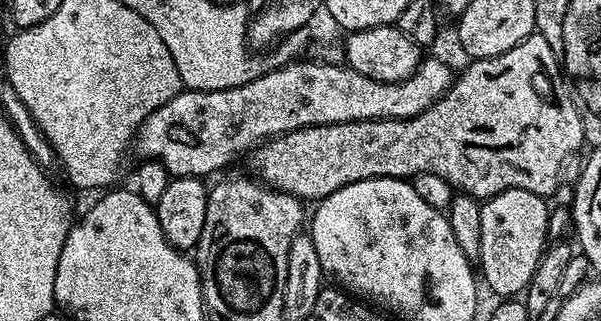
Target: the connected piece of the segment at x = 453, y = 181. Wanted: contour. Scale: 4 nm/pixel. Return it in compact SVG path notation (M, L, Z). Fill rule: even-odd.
M535 31L524 38L512 51L504 51L495 57L480 57L469 62L470 66L453 78L453 85L438 101L415 117L406 120L381 120L381 121L345 121L335 125L309 125L303 129L294 129L291 133L280 133L276 137L269 138L253 150L254 169L263 185L279 192L290 193L303 202L317 203L323 197L332 195L340 187L348 187L357 181L372 179L373 177L400 177L413 179L421 173L431 173L446 180L454 191L459 194L466 194L477 199L489 199L500 195L509 189L523 189L532 191L536 195L550 199L558 189L558 176L562 173L562 164L577 151L583 148L584 138L582 136L582 120L574 106L574 98L571 97L568 82L563 74L562 66L558 63L557 55L552 51L548 39Z

